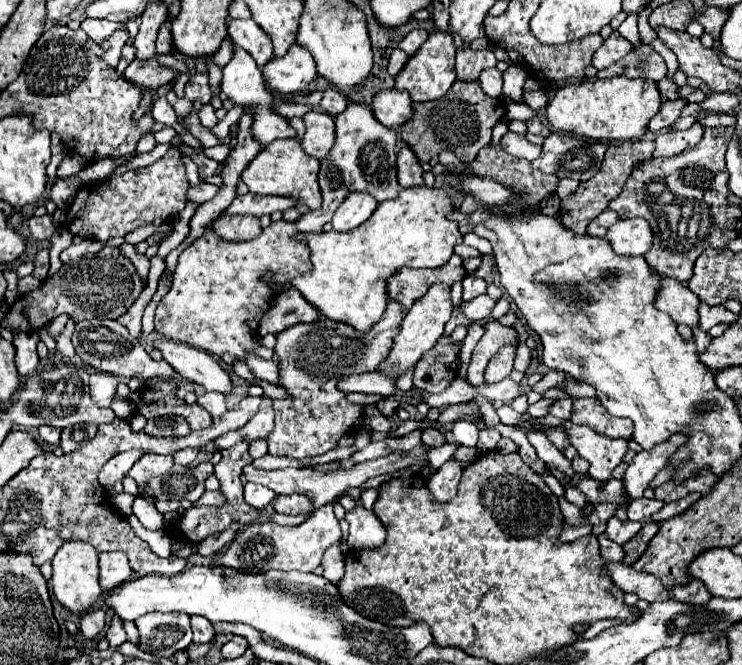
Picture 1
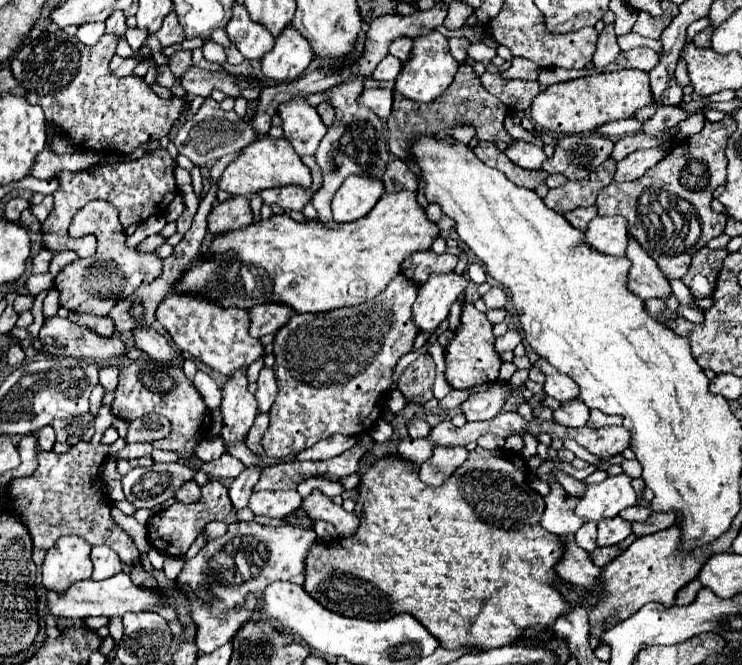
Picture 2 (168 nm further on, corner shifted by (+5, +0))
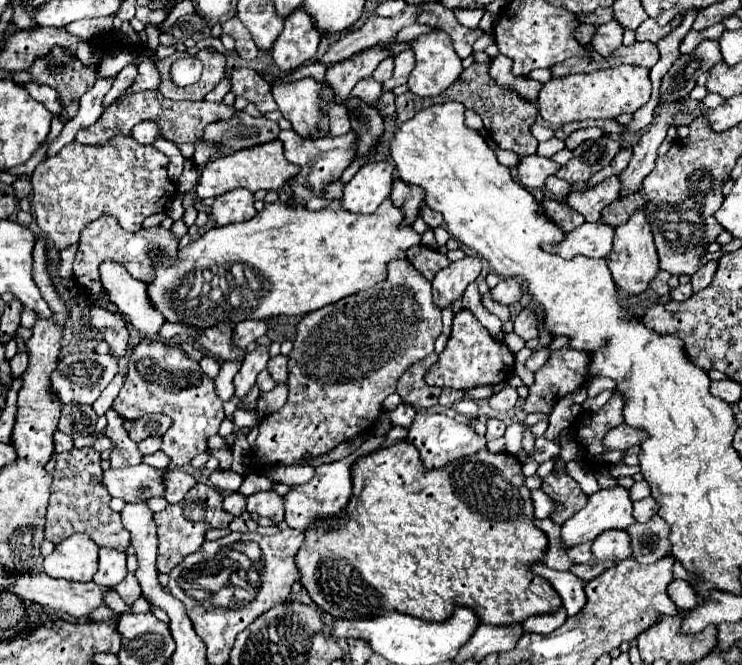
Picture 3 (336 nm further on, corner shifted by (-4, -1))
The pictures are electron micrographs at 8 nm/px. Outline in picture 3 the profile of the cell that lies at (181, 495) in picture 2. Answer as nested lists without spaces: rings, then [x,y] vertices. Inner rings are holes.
[[[170,469],[166,475],[166,501],[168,503],[180,503],[186,493],[196,485],[196,479],[188,473],[182,473],[180,469]]]

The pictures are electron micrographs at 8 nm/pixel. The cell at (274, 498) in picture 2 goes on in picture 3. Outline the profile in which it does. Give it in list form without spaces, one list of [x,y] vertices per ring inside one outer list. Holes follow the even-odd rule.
[[[260,491],[248,497],[246,509],[260,517],[270,517],[276,523],[284,521],[284,497],[274,491]]]

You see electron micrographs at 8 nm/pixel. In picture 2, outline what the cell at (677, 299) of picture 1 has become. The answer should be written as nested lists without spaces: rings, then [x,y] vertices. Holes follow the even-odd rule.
[[[629,236],[625,256],[631,260],[631,268],[627,274],[627,288],[641,300],[649,300],[655,296],[667,300],[671,292],[669,280],[663,276],[655,260],[639,246],[639,242],[633,236]]]

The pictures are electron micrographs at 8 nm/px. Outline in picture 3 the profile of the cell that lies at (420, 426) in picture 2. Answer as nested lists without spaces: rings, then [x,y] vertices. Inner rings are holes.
[[[402,403],[394,411],[390,411],[388,415],[390,415],[392,425],[400,425],[404,429],[410,429],[410,425],[414,423],[414,417],[416,417],[416,409],[410,407],[410,405],[406,405],[406,403]]]

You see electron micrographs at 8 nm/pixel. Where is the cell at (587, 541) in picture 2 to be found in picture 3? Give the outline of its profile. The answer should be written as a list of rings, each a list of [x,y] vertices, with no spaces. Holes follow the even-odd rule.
[[[586,541],[582,545],[576,545],[574,549],[568,549],[568,555],[574,559],[574,563],[588,563],[592,559],[592,541]]]

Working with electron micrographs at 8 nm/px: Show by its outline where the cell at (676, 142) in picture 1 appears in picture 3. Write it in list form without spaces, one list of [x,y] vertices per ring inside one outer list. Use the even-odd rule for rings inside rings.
[[[612,175],[602,183],[598,183],[596,187],[592,187],[590,191],[570,193],[566,197],[566,203],[578,213],[582,213],[586,221],[600,221],[600,211],[612,201],[616,201],[620,197],[620,191],[622,191],[620,175]]]

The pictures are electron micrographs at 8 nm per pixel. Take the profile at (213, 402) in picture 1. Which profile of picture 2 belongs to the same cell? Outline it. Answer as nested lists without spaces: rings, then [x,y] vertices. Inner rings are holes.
[[[197,370],[193,384],[199,388],[199,392],[205,398],[205,404],[209,410],[215,410],[221,404],[221,390],[217,388],[217,384],[211,380],[211,376],[207,376],[203,370]]]

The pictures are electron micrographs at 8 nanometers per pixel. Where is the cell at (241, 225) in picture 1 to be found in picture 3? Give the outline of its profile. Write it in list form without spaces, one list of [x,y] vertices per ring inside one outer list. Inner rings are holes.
[[[234,189],[214,201],[210,207],[212,219],[218,225],[230,225],[230,223],[240,223],[246,219],[252,219],[256,215],[254,209],[254,195],[246,189]]]

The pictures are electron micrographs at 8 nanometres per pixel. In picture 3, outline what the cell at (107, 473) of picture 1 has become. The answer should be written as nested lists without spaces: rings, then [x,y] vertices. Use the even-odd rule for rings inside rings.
[[[148,437],[148,439],[140,441],[138,447],[140,447],[142,455],[152,455],[152,453],[156,453],[160,449],[160,437]]]

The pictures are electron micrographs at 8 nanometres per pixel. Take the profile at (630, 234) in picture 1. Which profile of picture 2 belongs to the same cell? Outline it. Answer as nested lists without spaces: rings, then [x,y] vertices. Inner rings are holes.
[[[597,216],[585,228],[587,246],[611,256],[625,256],[627,238],[627,224],[621,216]]]

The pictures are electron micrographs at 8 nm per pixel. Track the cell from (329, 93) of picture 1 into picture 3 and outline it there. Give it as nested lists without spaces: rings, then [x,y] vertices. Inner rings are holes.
[[[332,103],[328,107],[328,119],[330,119],[330,135],[344,135],[350,131],[346,107]]]

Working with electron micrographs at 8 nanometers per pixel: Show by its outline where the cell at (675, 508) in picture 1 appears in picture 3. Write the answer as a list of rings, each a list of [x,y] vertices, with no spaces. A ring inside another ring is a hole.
[[[654,515],[648,523],[634,523],[626,531],[630,533],[636,561],[648,565],[670,553],[670,527],[660,515]]]

